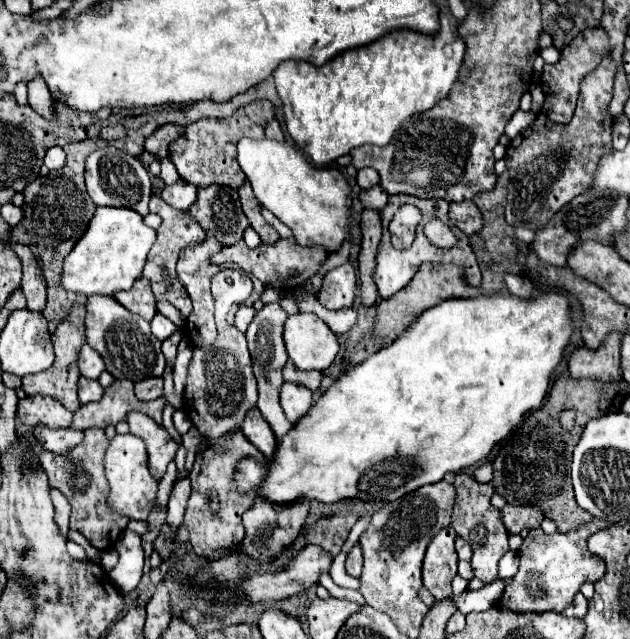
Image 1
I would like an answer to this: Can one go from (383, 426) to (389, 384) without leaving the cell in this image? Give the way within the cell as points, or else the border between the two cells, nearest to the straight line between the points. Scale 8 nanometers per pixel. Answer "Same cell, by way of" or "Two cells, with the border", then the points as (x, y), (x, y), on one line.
Same cell, by way of (388, 405)

